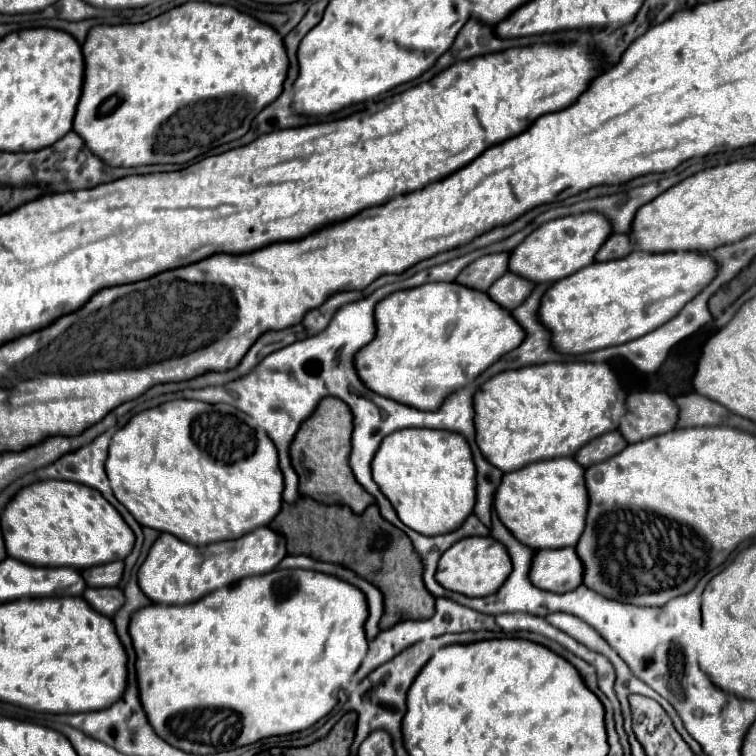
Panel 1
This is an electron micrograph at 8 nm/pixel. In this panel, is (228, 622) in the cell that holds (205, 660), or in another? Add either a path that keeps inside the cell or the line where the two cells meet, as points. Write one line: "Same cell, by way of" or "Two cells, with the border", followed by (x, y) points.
Same cell, by way of (211, 650)

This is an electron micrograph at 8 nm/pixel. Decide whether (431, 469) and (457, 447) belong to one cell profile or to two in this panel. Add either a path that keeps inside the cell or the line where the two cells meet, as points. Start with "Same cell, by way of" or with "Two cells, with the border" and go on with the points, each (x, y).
Same cell, by way of (439, 461), (454, 456)

